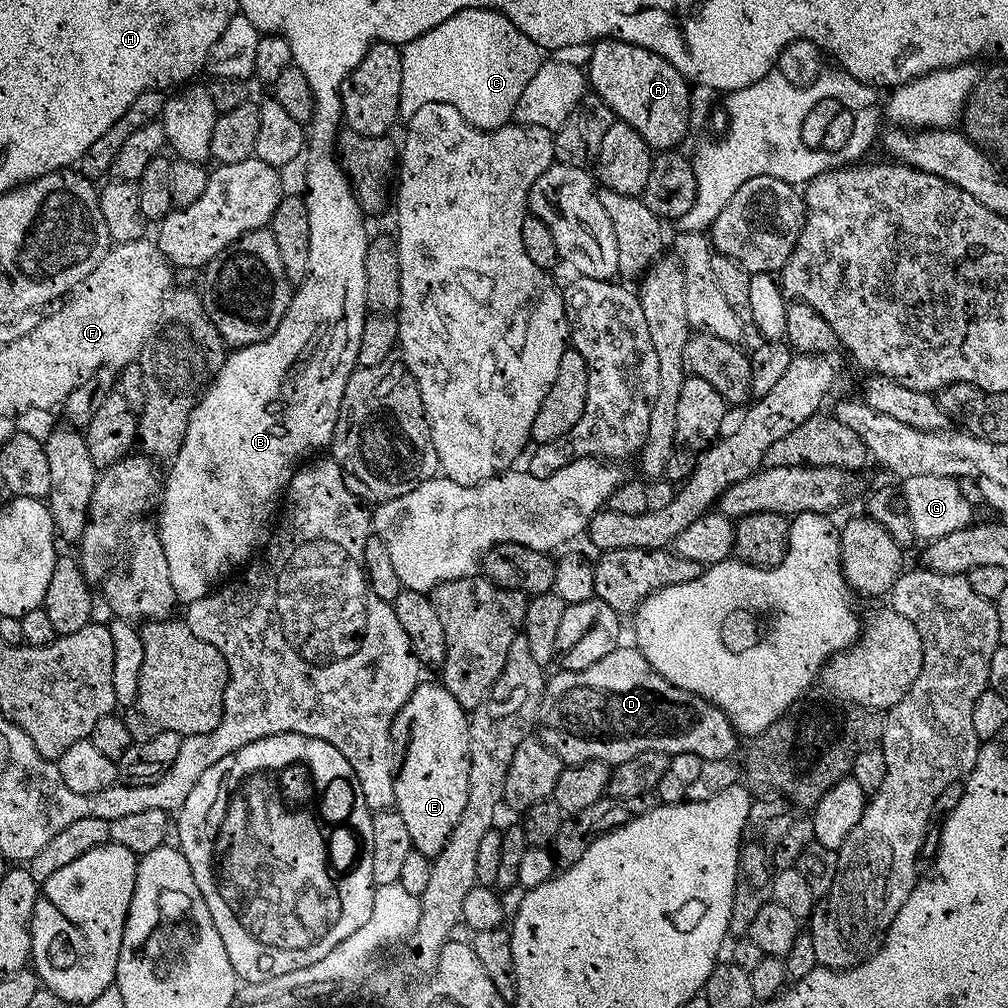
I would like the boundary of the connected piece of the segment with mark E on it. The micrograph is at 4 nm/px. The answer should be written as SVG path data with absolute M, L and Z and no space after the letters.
M421 682L410 694L410 698L398 710L392 723L392 739L390 755L394 765L394 811L406 822L406 830L410 833L413 849L423 856L435 858L446 846L454 826L458 826L458 818L462 818L462 810L466 810L466 794L468 793L468 775L470 774L470 738L468 737L469 713L458 706L454 696L444 688L443 683L427 684Z

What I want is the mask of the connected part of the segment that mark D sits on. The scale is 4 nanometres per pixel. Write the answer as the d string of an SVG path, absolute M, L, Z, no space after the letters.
M618 646L606 658L586 666L586 670L556 673L547 677L544 697L540 699L538 736L565 765L585 764L591 760L615 766L647 752L693 752L703 760L726 760L733 755L738 733L728 715L718 706L706 702L700 696L690 694L664 678L646 662L635 646Z

